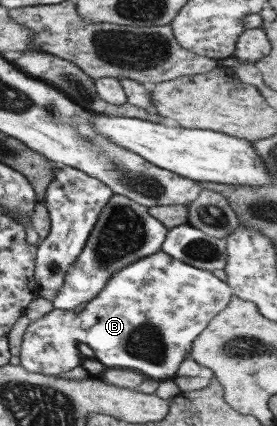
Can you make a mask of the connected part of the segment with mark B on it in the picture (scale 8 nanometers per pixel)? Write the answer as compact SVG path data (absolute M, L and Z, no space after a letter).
M158 250L114 272L102 290L78 314L52 308L42 318L30 321L22 336L19 366L33 374L57 377L80 366L82 358L78 356L75 344L81 343L93 351L93 358L104 368L129 369L158 382L173 380L179 365L188 357L194 338L202 332L208 320L226 307L231 295L230 287L210 271L191 267Z

